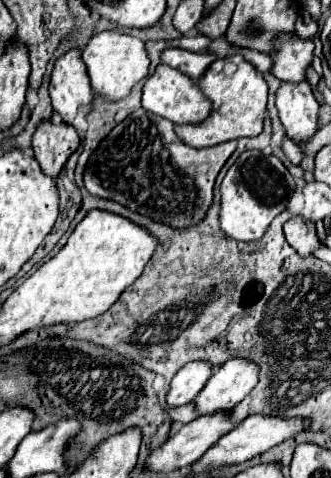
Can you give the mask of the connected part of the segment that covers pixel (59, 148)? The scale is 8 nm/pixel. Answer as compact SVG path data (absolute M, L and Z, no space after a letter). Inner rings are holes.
M43 121L33 133L33 151L35 159L47 175L57 177L63 169L67 157L77 149L79 135L73 125Z

